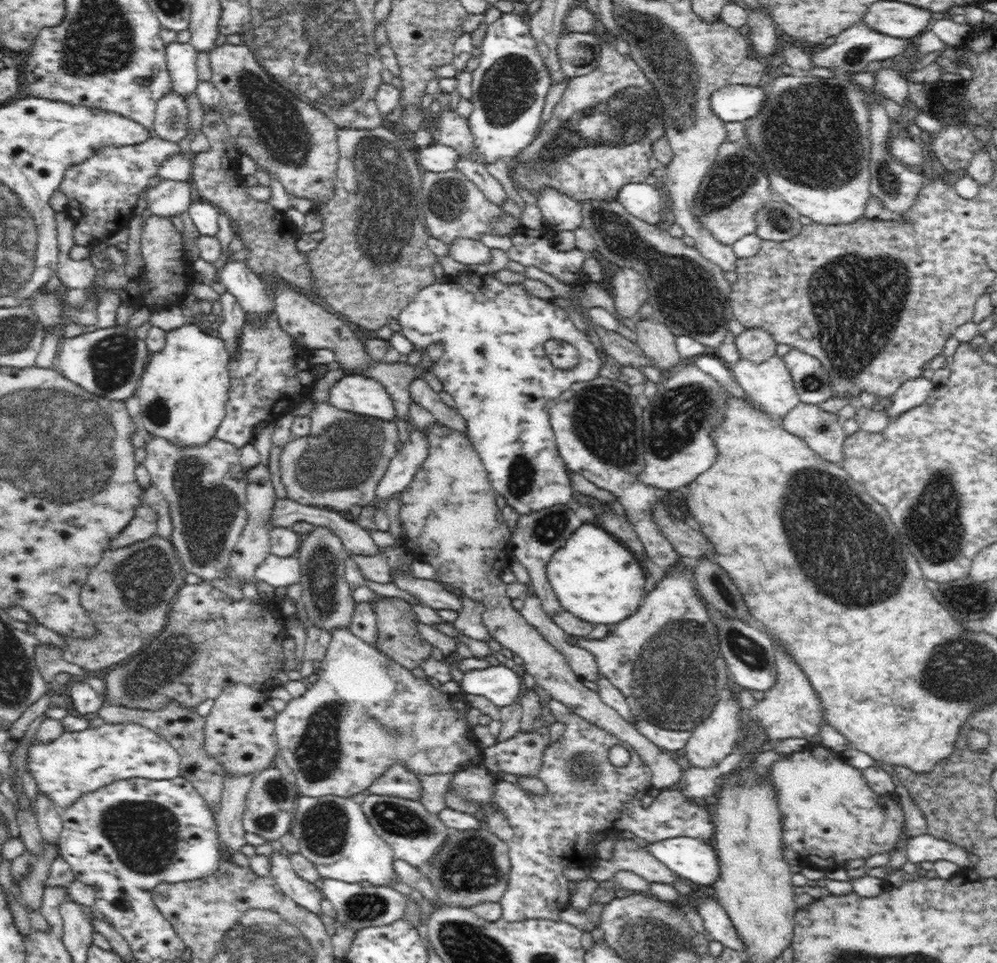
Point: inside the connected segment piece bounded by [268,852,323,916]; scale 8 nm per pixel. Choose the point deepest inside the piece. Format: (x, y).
(308, 895)

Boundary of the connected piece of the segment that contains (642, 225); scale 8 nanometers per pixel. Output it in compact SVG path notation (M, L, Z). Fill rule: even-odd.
M584 200L580 202L580 208L583 226L594 238L597 251L619 268L628 266L645 279L649 288L647 302L653 308L652 318L668 326L676 336L691 336L712 348L718 348L724 342L729 331L728 321L734 316L727 296L714 279L720 274L718 265L705 259L682 239L636 218L617 200Z

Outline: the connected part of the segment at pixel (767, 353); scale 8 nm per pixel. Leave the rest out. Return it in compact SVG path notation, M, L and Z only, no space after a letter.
M744 329L741 334L735 338L737 350L740 358L748 359L756 363L764 362L768 357L776 355L776 346L774 337L762 329Z

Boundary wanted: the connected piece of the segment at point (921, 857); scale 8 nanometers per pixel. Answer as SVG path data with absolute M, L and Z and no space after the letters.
M930 833L909 838L906 846L903 848L909 863L934 863L938 860L946 860L960 868L971 868L975 866L977 861L961 846L954 845L954 843L946 840L937 839Z

